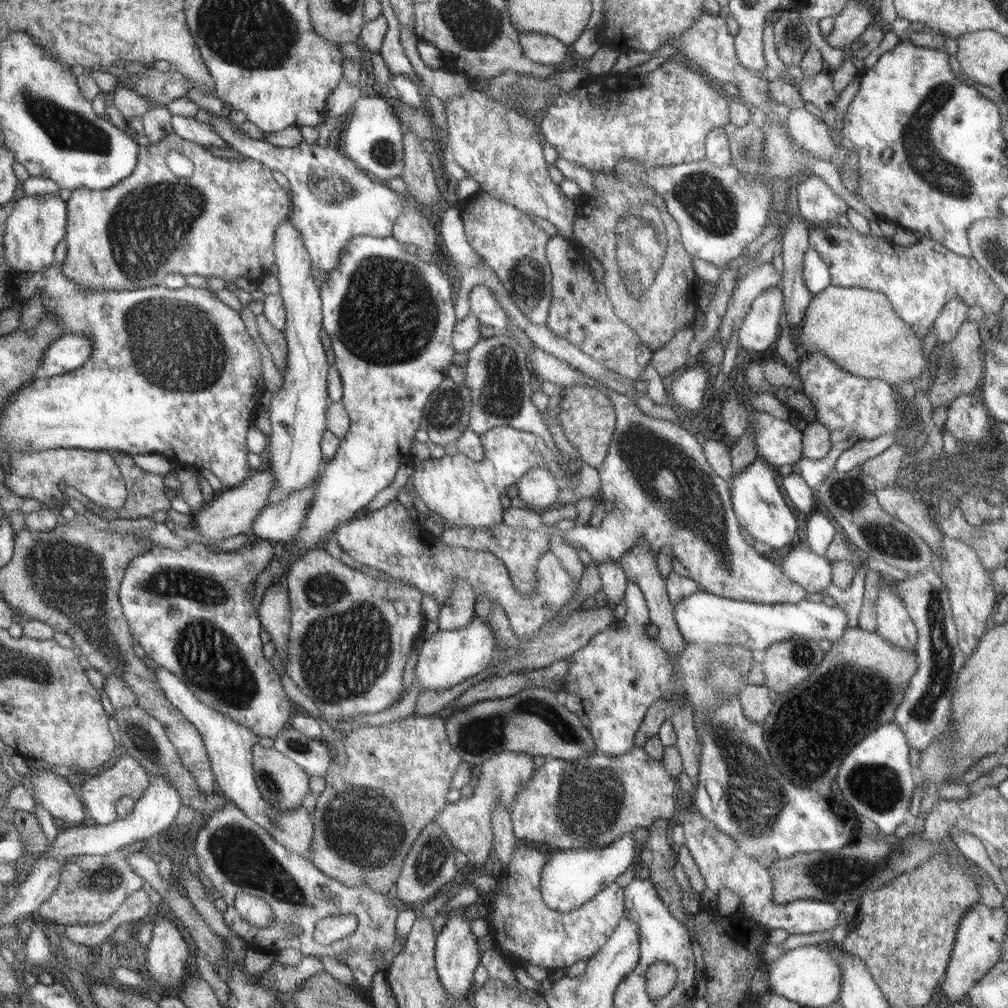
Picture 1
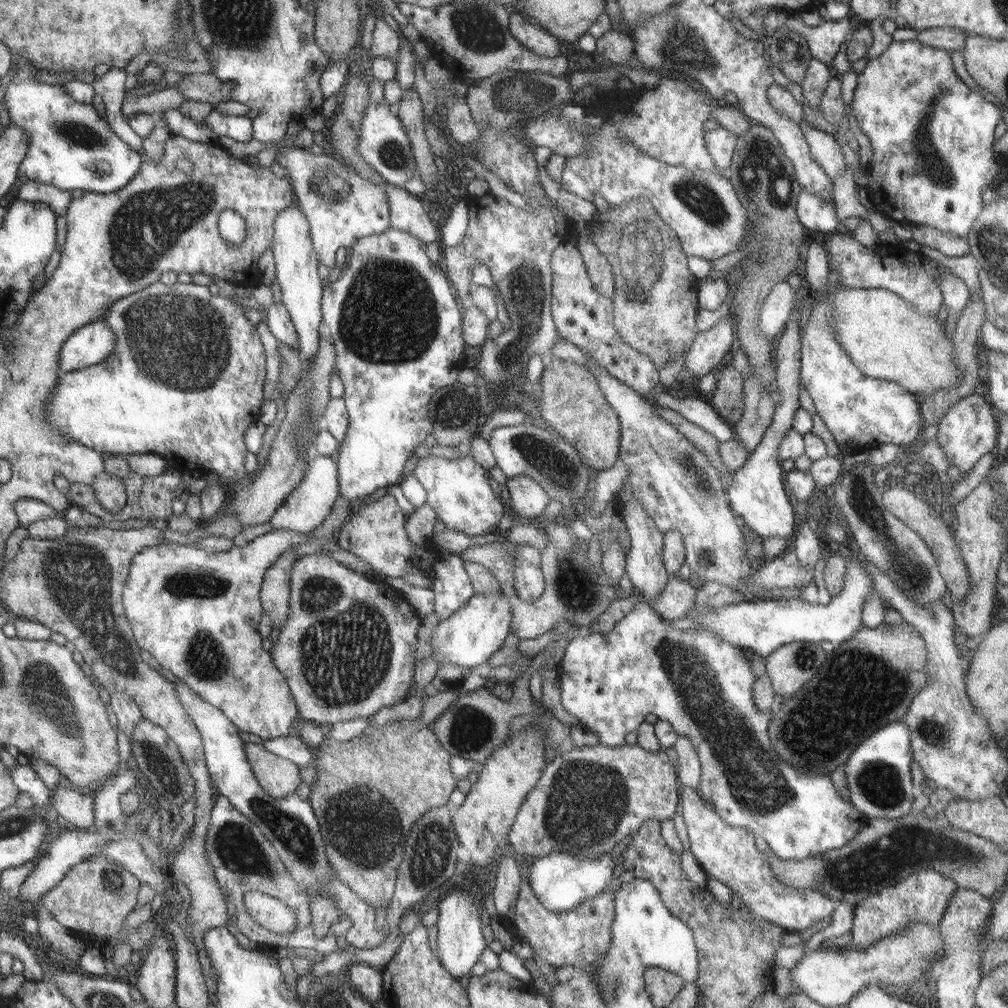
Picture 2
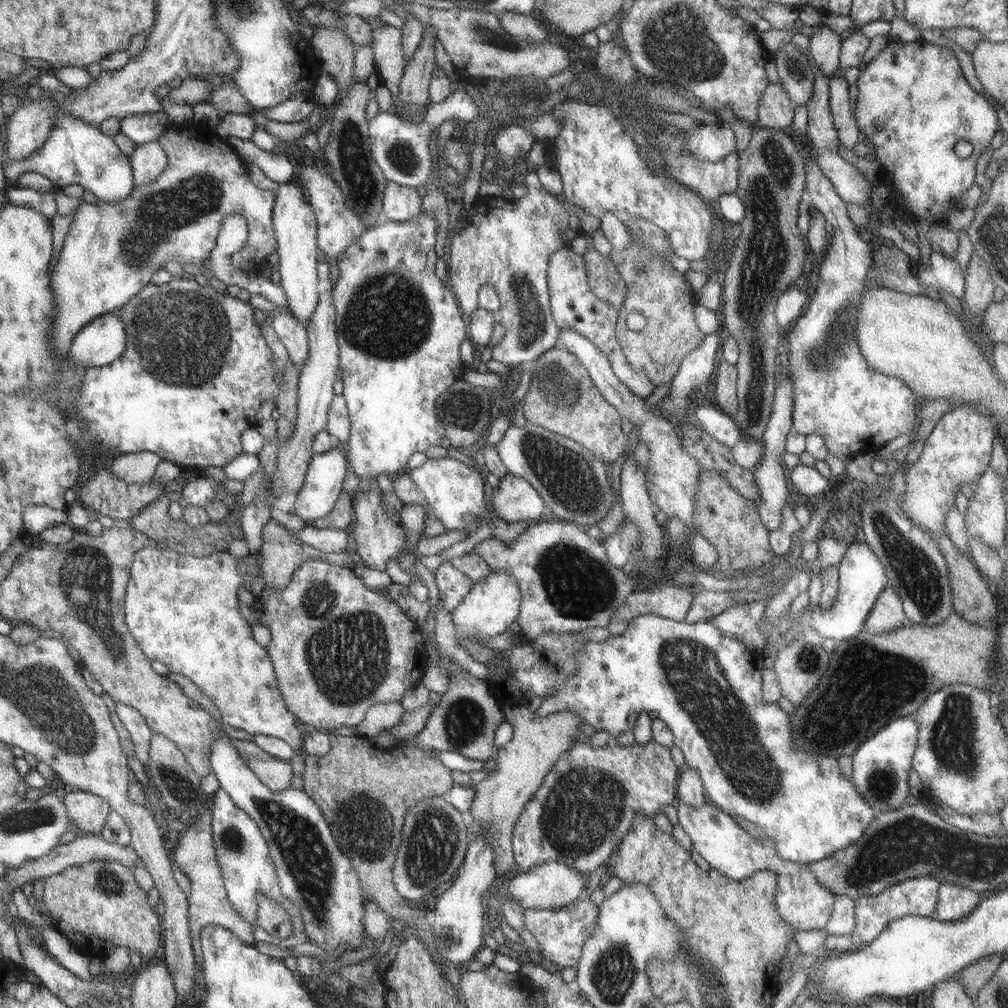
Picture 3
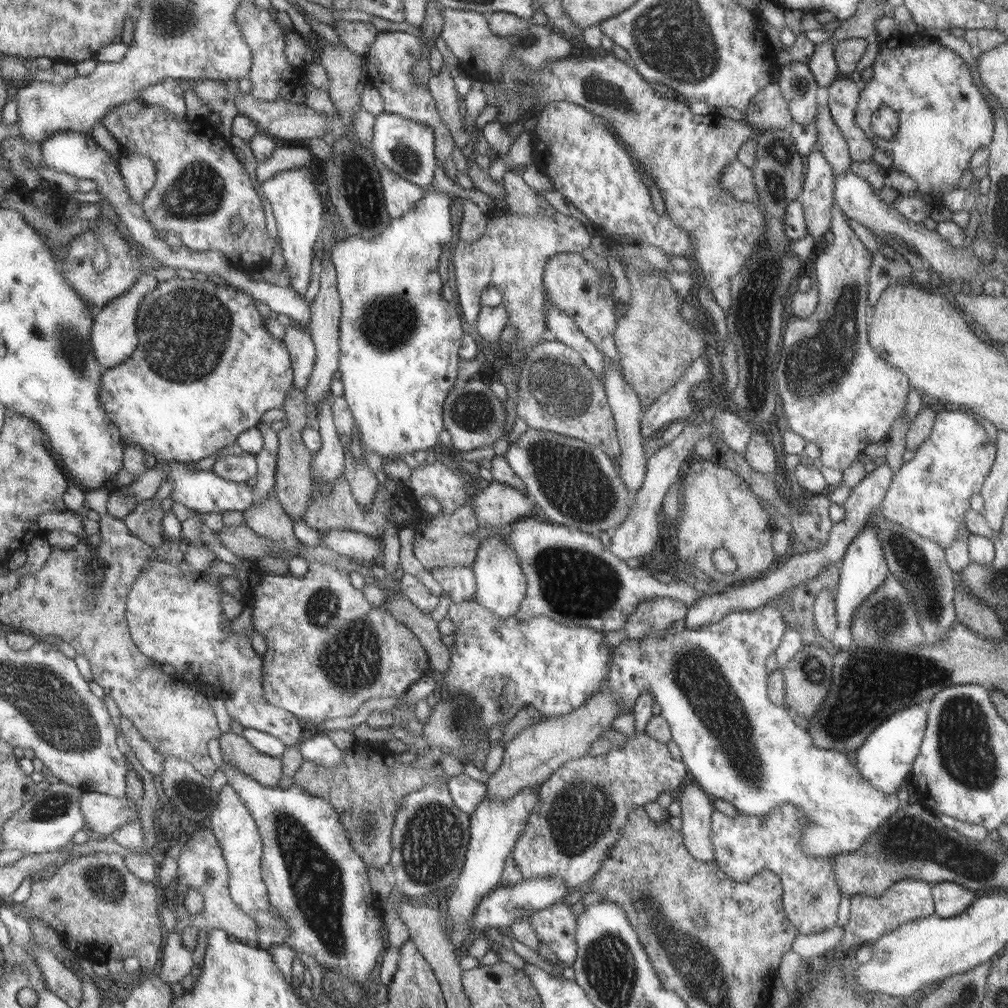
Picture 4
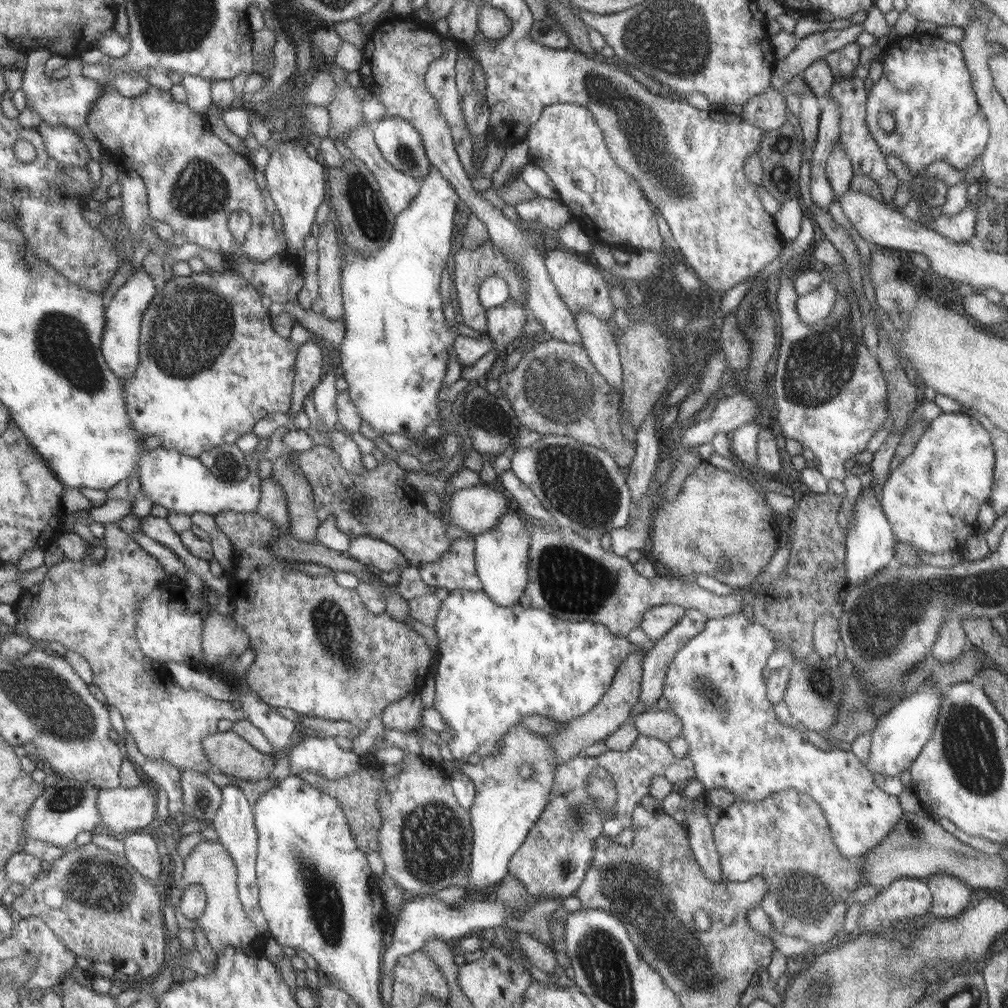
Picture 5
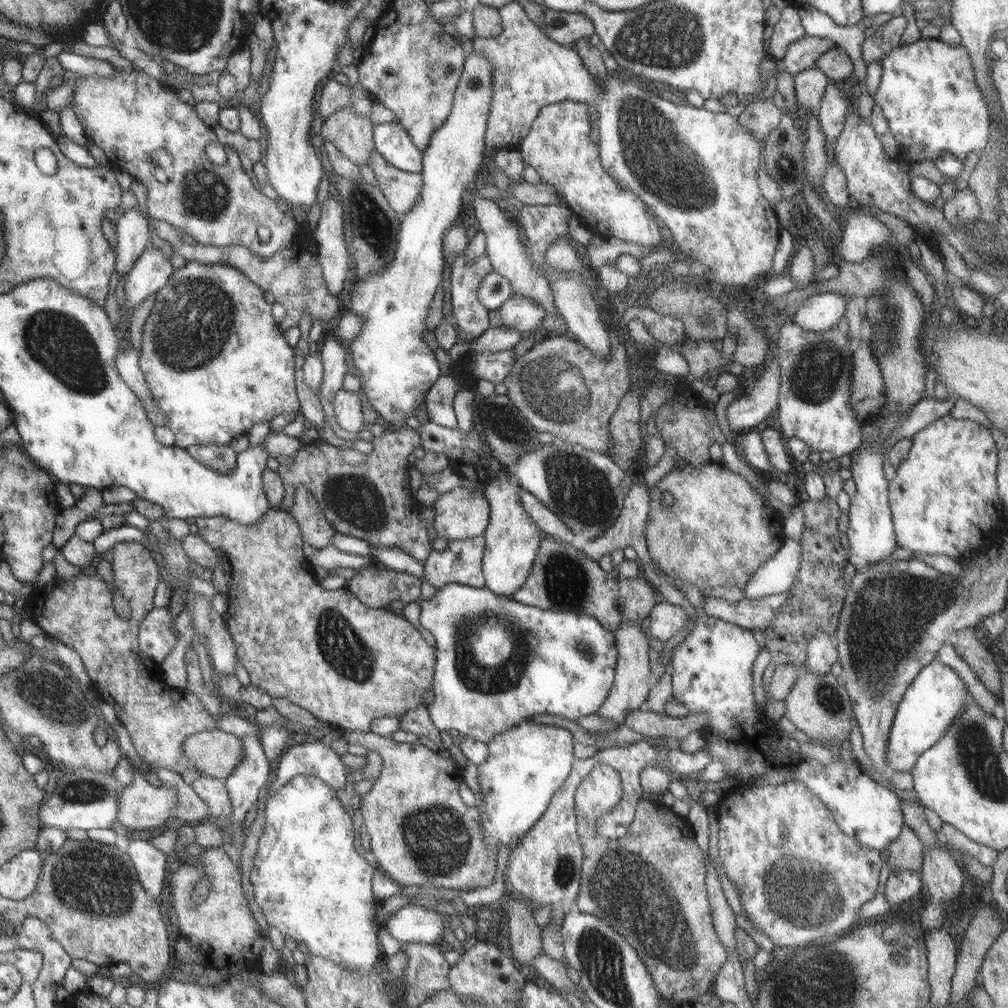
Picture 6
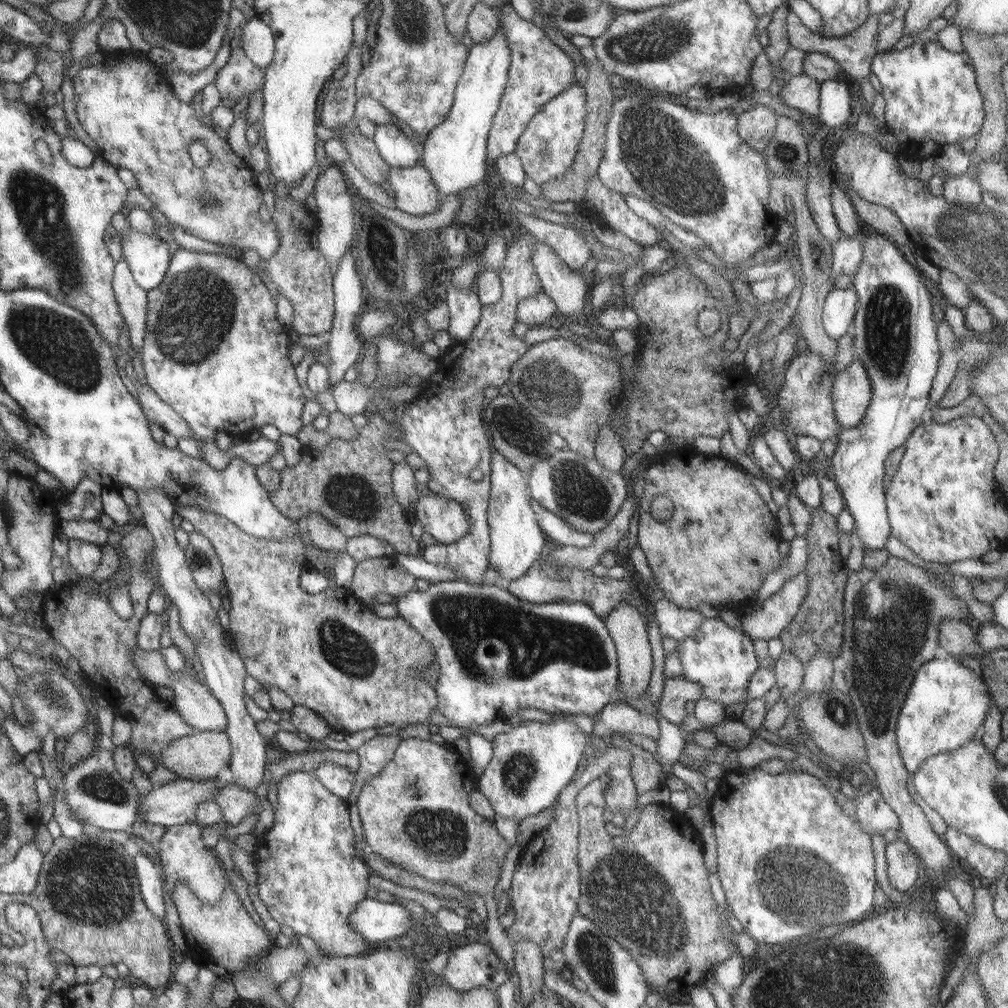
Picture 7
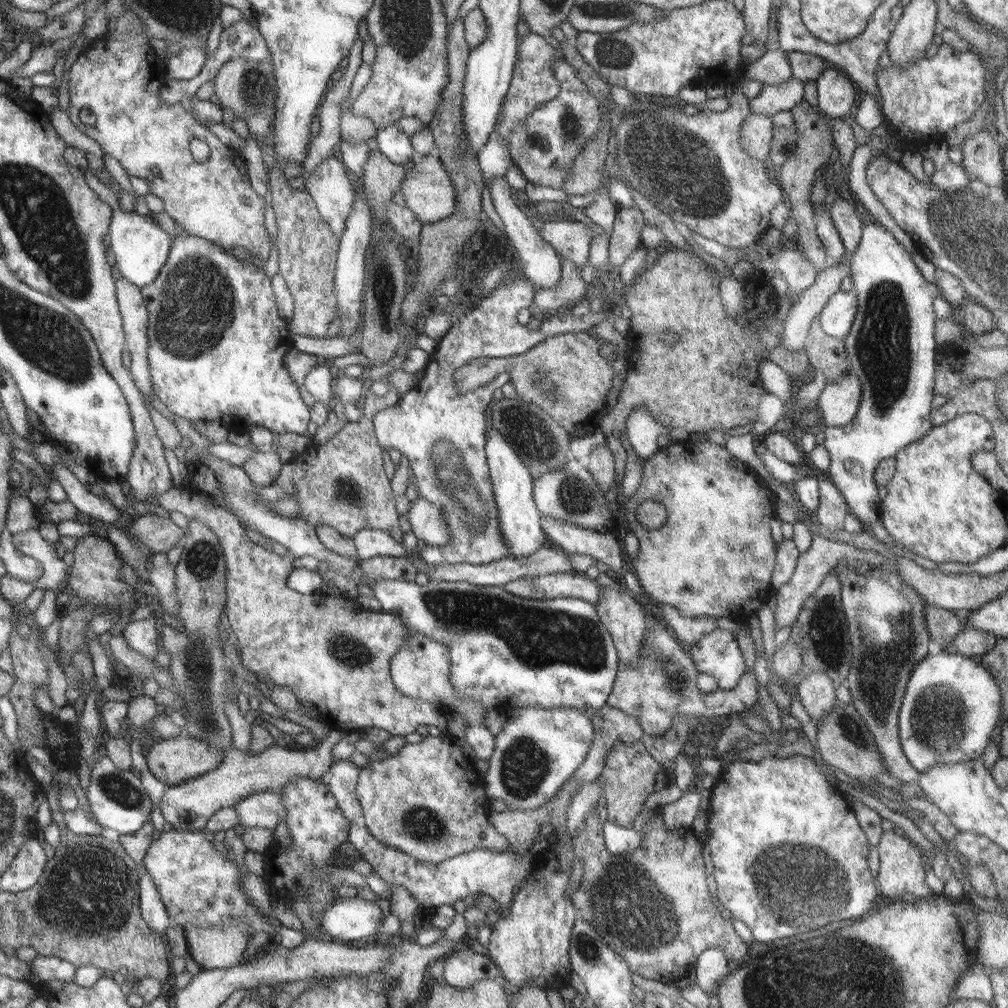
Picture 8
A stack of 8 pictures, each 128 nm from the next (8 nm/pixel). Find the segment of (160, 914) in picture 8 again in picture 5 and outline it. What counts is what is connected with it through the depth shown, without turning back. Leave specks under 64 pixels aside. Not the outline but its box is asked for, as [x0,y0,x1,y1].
[121,829,162,882]

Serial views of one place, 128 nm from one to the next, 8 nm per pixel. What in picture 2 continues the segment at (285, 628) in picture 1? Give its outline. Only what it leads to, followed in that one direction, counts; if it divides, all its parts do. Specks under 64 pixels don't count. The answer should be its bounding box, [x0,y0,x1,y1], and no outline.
[262,549,299,628]

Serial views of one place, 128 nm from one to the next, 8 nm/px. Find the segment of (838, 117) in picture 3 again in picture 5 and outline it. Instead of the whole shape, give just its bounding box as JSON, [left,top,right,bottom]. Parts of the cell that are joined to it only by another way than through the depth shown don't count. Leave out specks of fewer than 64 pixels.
[828,78,898,210]

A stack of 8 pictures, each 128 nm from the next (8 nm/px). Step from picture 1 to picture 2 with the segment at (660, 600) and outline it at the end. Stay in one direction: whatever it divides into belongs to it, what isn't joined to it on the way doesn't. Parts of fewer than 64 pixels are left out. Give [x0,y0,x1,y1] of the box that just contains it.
[620,498,670,603]

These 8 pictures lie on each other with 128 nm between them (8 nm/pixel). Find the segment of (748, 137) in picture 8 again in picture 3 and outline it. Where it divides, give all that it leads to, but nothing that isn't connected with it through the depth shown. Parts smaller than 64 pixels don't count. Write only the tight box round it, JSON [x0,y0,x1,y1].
[754,83,795,130]

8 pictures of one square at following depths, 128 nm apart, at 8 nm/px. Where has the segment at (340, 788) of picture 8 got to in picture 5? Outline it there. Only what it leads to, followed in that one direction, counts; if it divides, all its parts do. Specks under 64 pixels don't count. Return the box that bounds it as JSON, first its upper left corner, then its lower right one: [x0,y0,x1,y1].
[288,733,362,780]

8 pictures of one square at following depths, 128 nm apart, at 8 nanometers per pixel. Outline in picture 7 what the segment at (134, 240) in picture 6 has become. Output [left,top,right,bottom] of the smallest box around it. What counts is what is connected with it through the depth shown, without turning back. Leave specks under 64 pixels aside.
[114,258,147,352]

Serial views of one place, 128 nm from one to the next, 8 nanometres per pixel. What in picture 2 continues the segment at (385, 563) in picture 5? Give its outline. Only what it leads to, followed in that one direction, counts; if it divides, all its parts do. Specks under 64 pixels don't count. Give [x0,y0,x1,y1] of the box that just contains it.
[122,529,309,739]

